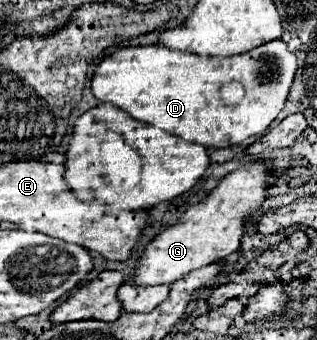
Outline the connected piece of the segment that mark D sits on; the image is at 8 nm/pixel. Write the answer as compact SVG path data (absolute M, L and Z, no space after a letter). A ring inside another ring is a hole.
M274 40L266 46L258 46L258 50L250 50L250 54L238 54L234 58L208 58L182 54L166 50L160 44L154 44L138 48L120 48L112 56L104 58L96 66L96 72L90 80L90 88L100 102L112 102L114 106L132 114L136 120L162 128L168 134L174 134L186 142L202 144L206 148L226 148L230 144L240 144L250 136L260 136L268 130L272 120L284 108L294 74L296 58L282 40ZM230 82L238 82L244 90L242 98L236 104L228 104L220 96L222 86Z

